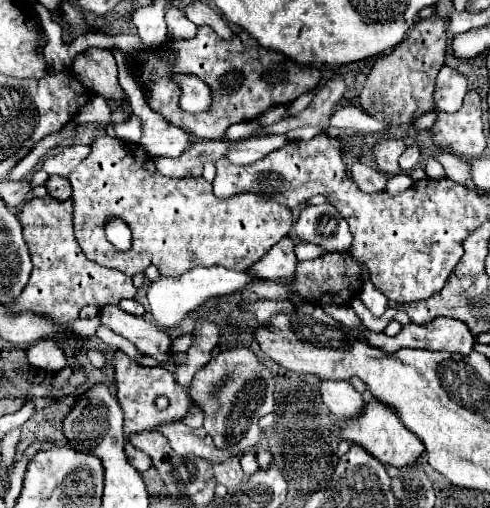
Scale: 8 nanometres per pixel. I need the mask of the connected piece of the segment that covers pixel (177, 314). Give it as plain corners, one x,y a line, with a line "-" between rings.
219,265
195,267
195,269
187,271
185,275
175,275
175,277
159,275
149,285
149,307
151,307
153,321
159,327
163,327
163,329
175,327
183,317
187,317
191,311
195,311
207,299
241,291
251,281
253,279
249,277
249,273
245,273
245,271
231,271
231,269
225,269
225,267
219,267

